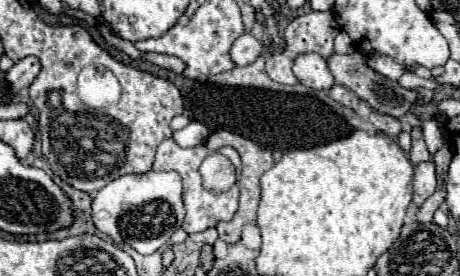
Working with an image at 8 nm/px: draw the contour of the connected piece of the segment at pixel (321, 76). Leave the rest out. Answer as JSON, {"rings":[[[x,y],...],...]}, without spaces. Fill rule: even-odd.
{"rings":[[[314,53],[298,55],[298,59],[294,59],[292,71],[294,71],[298,83],[302,83],[310,89],[328,91],[334,85],[334,77],[328,69],[326,59],[322,59],[322,55],[314,55]]]}

